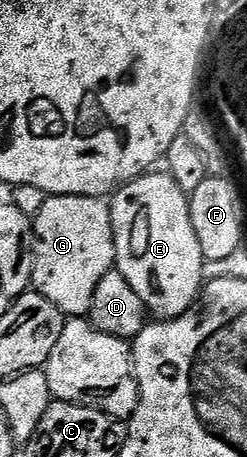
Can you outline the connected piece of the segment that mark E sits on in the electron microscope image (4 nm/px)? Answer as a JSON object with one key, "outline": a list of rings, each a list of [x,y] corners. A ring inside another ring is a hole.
{"outline":[[[152,170],[118,189],[110,206],[111,225],[115,235],[115,268],[125,274],[125,282],[137,290],[137,295],[141,297],[141,302],[145,302],[152,317],[172,320],[188,312],[199,299],[205,283],[205,261],[201,254],[201,242],[197,242],[197,230],[193,230],[188,193],[183,192],[166,171]]]}

